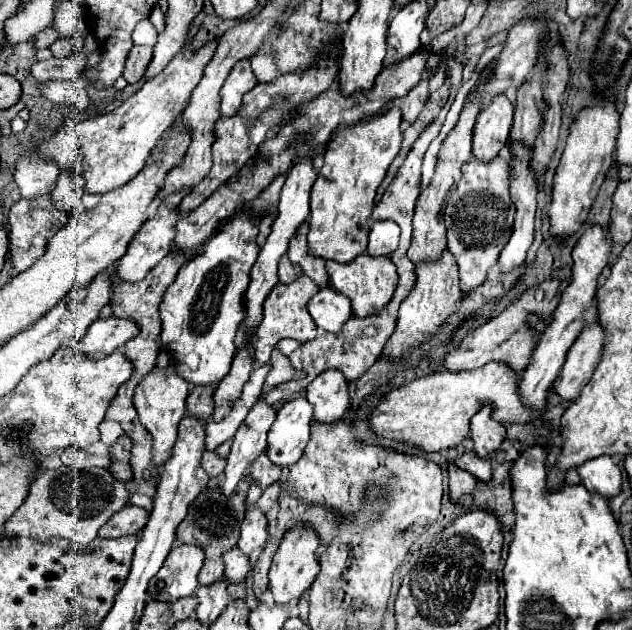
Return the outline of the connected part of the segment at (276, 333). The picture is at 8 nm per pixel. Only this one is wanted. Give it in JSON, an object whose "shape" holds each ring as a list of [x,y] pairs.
{"shape":[[[301,274],[295,282],[291,284],[277,284],[265,304],[263,304],[263,320],[261,324],[257,326],[257,342],[255,342],[255,360],[259,364],[267,364],[271,360],[271,352],[275,348],[275,344],[281,340],[281,338],[295,338],[295,340],[301,340],[301,342],[307,342],[307,340],[313,340],[315,334],[317,334],[317,326],[315,322],[311,320],[309,312],[307,312],[307,302],[319,292],[319,288],[315,286],[315,282],[311,282],[311,278],[307,278],[305,274]]]}

